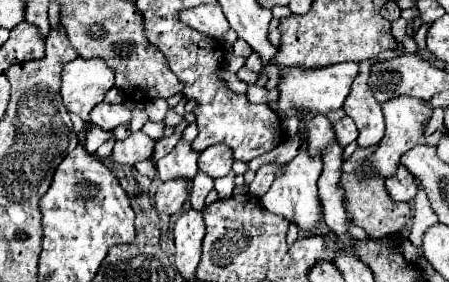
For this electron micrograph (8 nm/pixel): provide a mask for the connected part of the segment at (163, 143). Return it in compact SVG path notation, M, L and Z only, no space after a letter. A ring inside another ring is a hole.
M175 132L175 134L173 134L173 136L169 136L169 138L161 138L161 140L157 140L155 150L153 150L153 160L157 162L159 158L167 156L179 140L181 140L181 132Z

